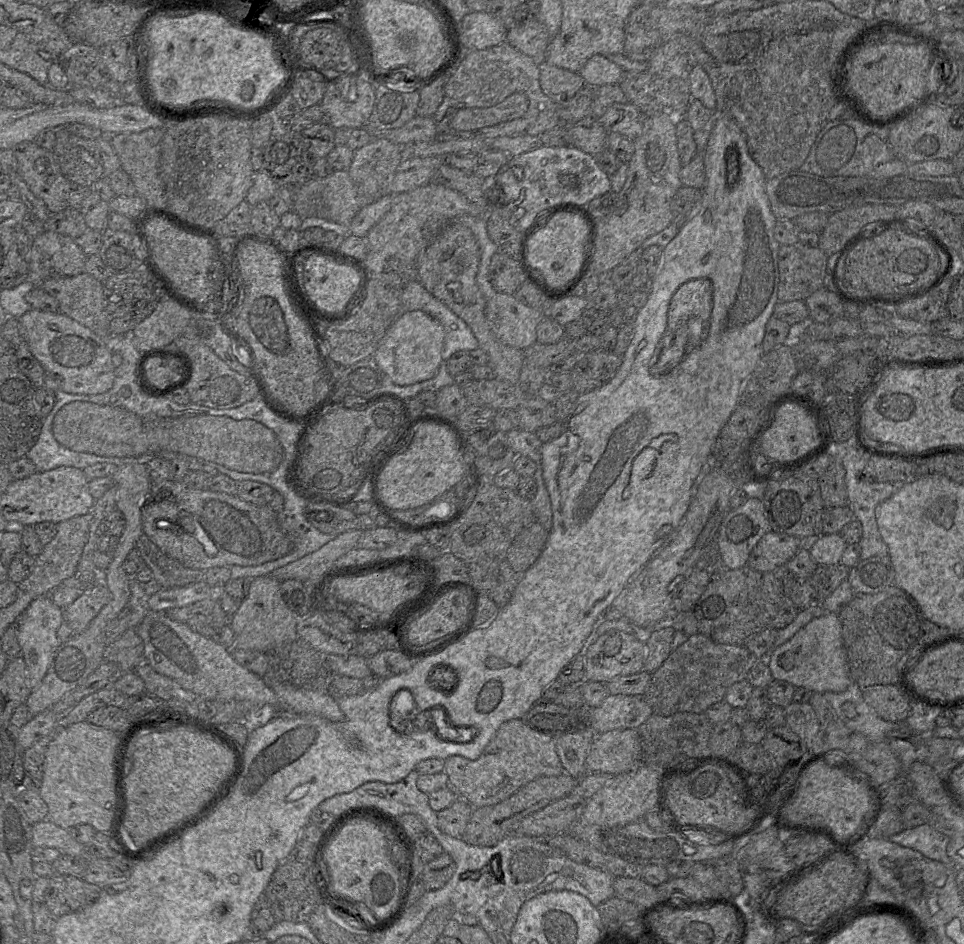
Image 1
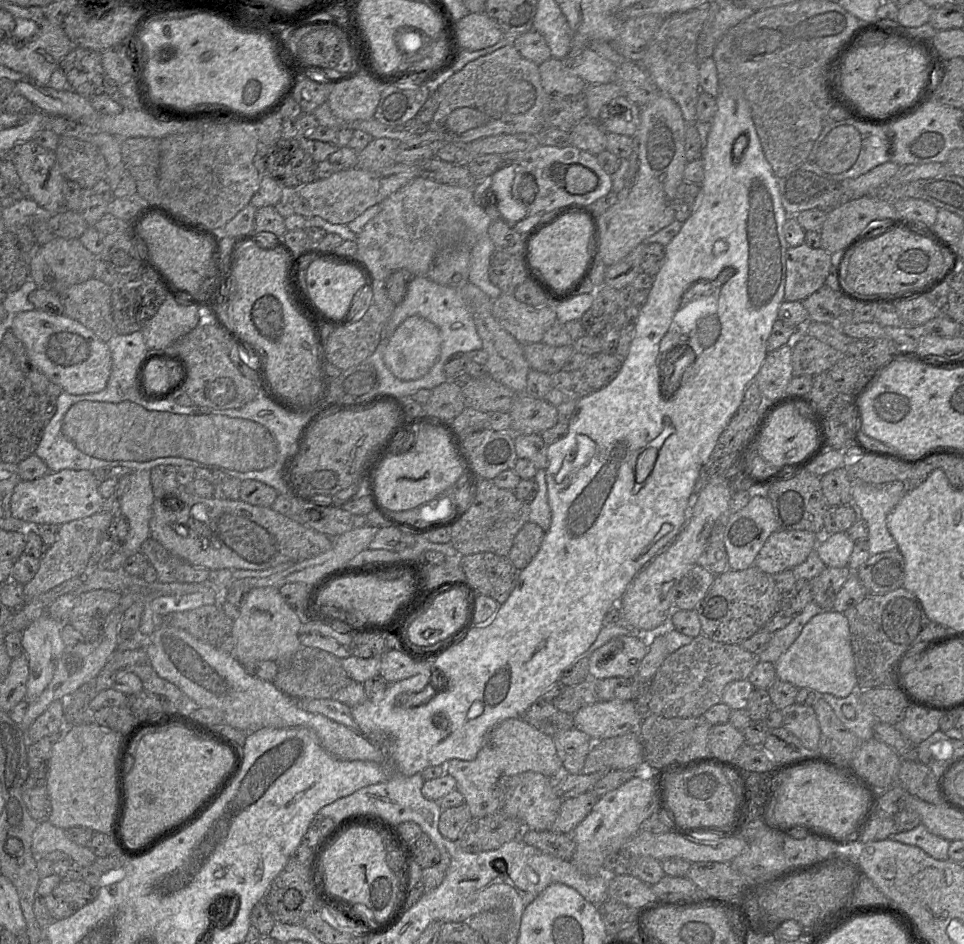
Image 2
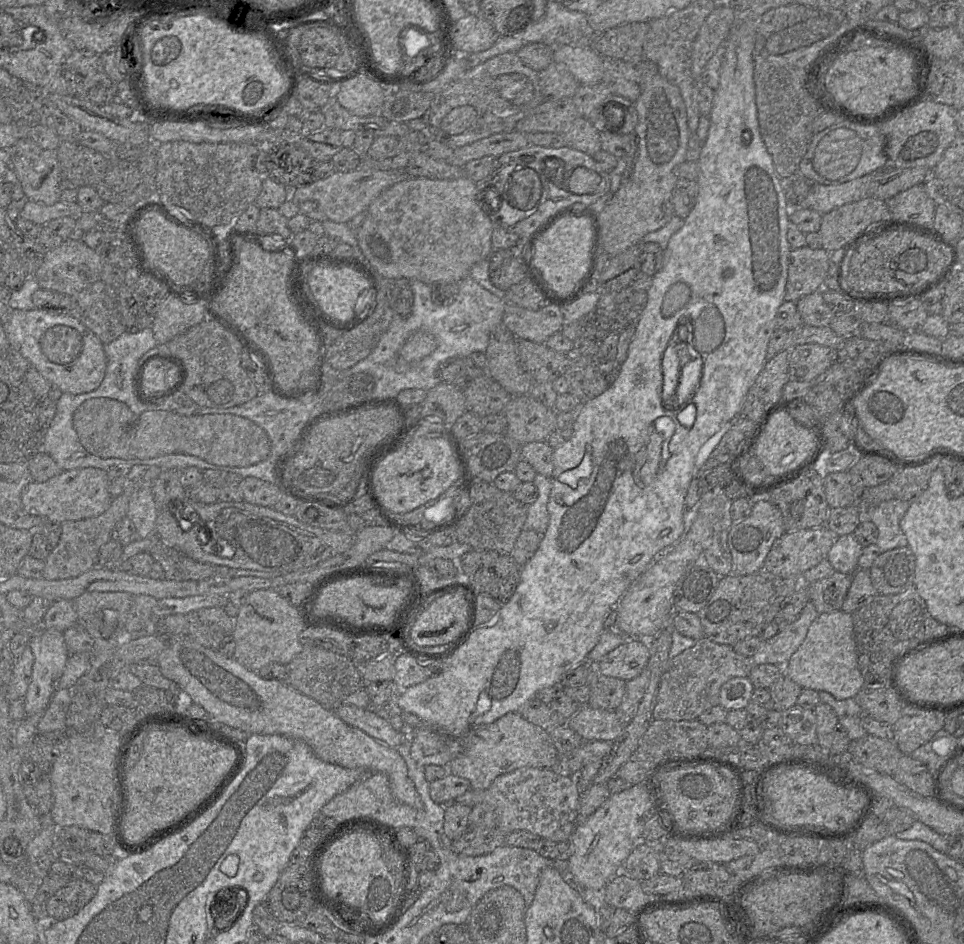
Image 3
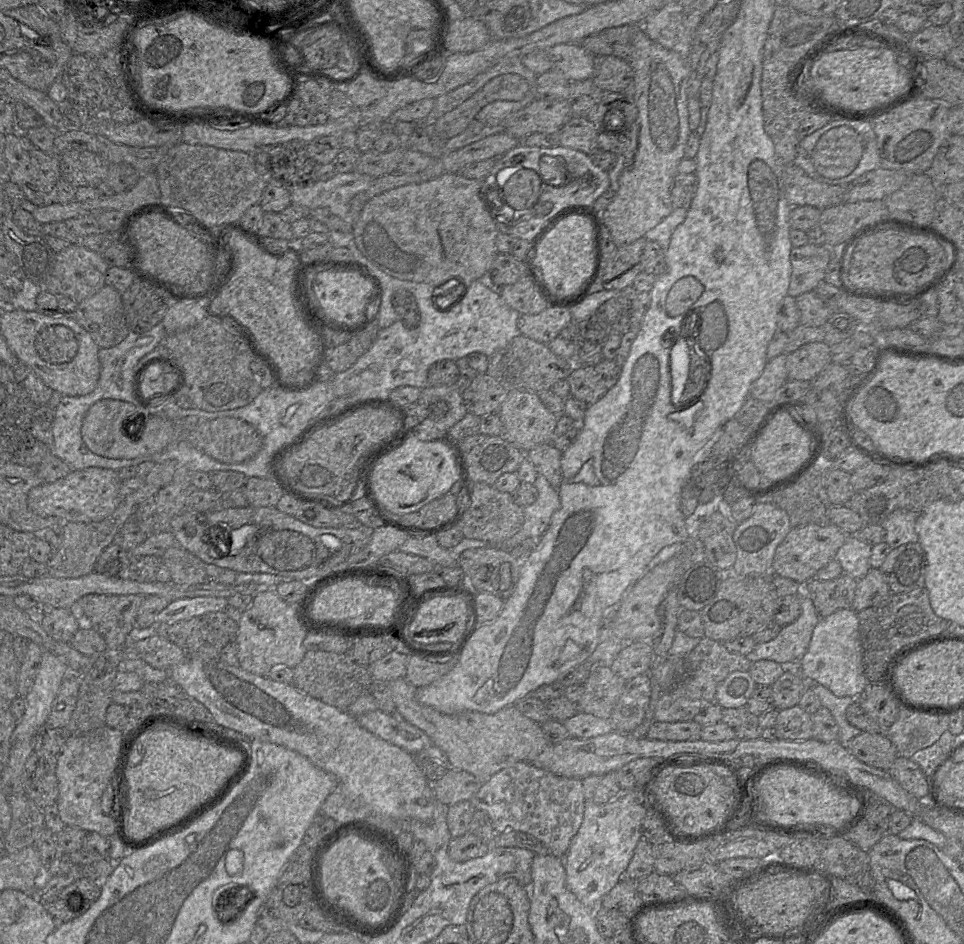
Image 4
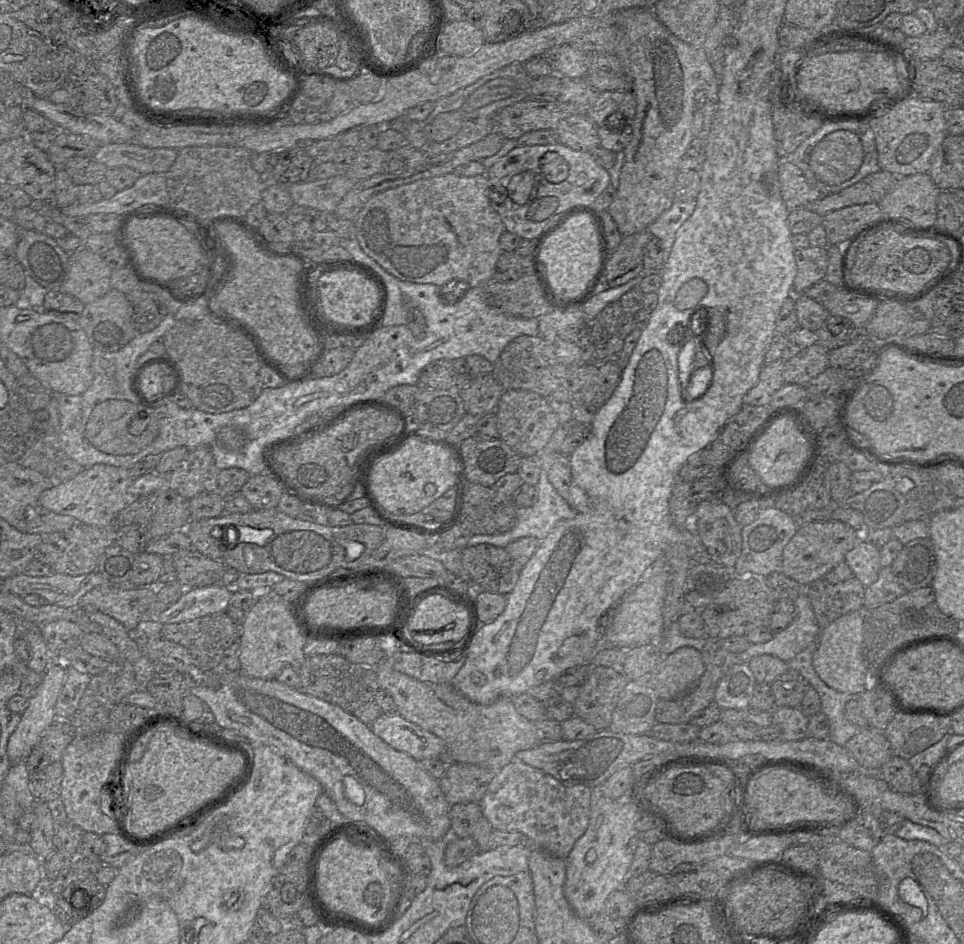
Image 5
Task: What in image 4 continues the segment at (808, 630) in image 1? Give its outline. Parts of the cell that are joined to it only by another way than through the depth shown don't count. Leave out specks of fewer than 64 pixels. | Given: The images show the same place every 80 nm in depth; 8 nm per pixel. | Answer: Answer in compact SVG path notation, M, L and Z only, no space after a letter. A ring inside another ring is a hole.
M840 609L820 618L809 647L800 660L800 674L807 681L823 685L837 697L858 697L868 685L868 679L864 674L859 619L855 610Z

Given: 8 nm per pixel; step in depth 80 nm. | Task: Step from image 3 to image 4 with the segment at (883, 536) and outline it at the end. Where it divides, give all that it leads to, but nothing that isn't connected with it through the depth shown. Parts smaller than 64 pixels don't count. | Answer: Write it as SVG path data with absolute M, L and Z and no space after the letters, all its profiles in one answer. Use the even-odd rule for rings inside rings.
M898 509L892 512L881 524L885 530L885 541L892 549L918 542L915 524L918 512Z

